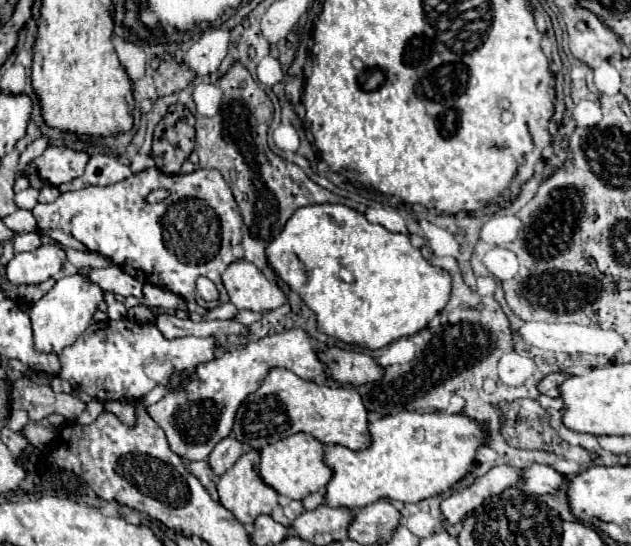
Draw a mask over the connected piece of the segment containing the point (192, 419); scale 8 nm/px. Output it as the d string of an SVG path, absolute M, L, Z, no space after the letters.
M288 329L252 341L246 347L232 347L222 357L198 365L192 379L184 381L184 389L168 393L164 399L150 405L148 415L162 427L174 453L190 461L202 461L226 435L230 435L240 403L260 387L270 369L284 367L302 379L314 379L328 371L326 363L318 359L322 349L324 345L312 339L304 329Z

